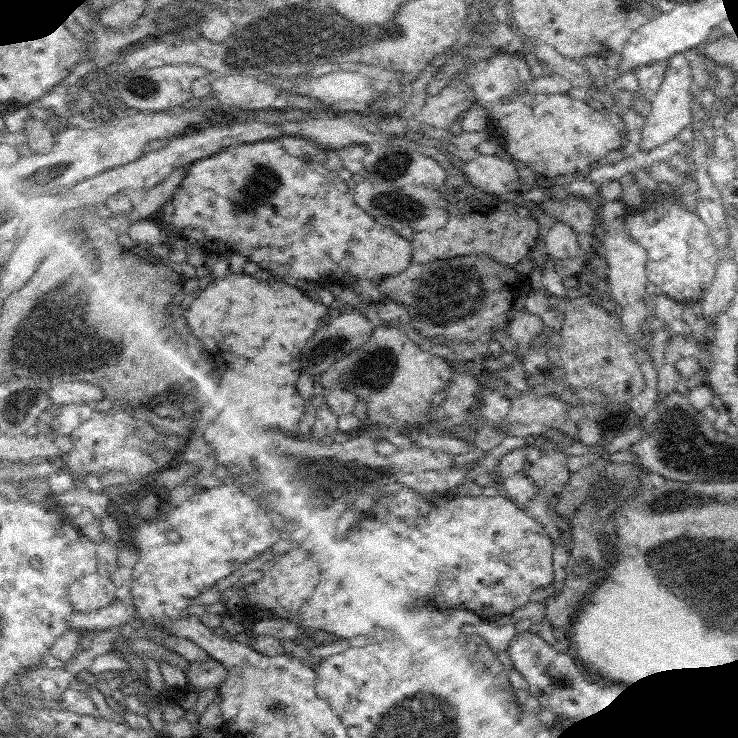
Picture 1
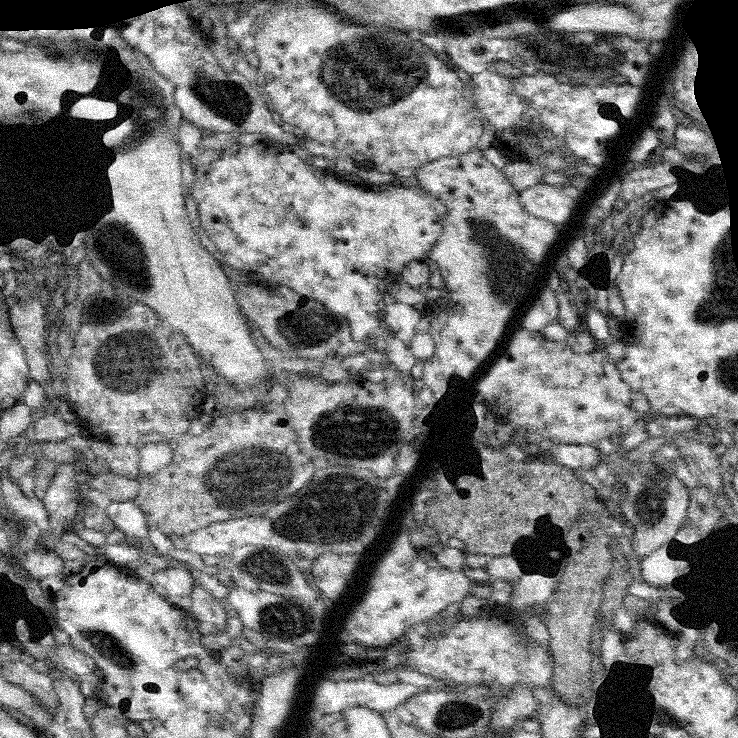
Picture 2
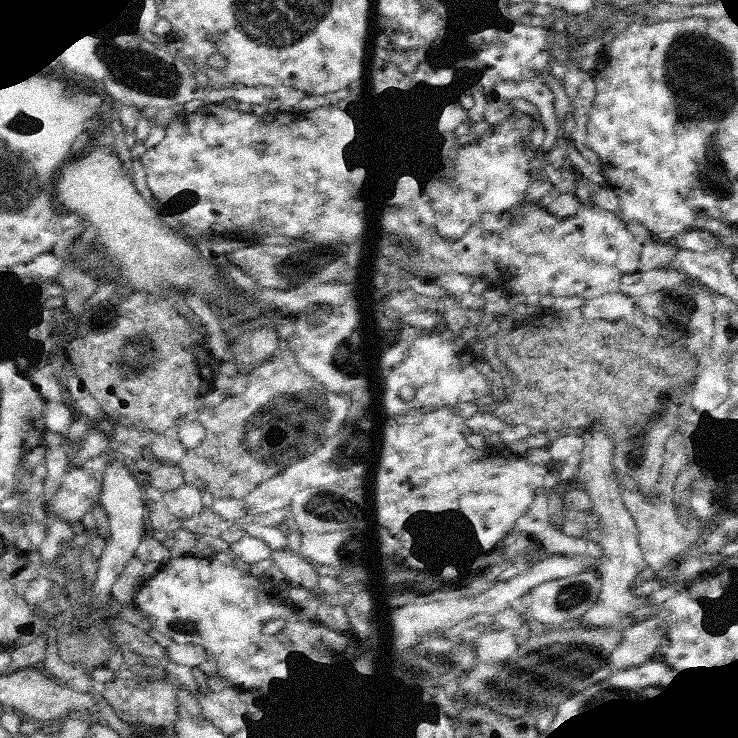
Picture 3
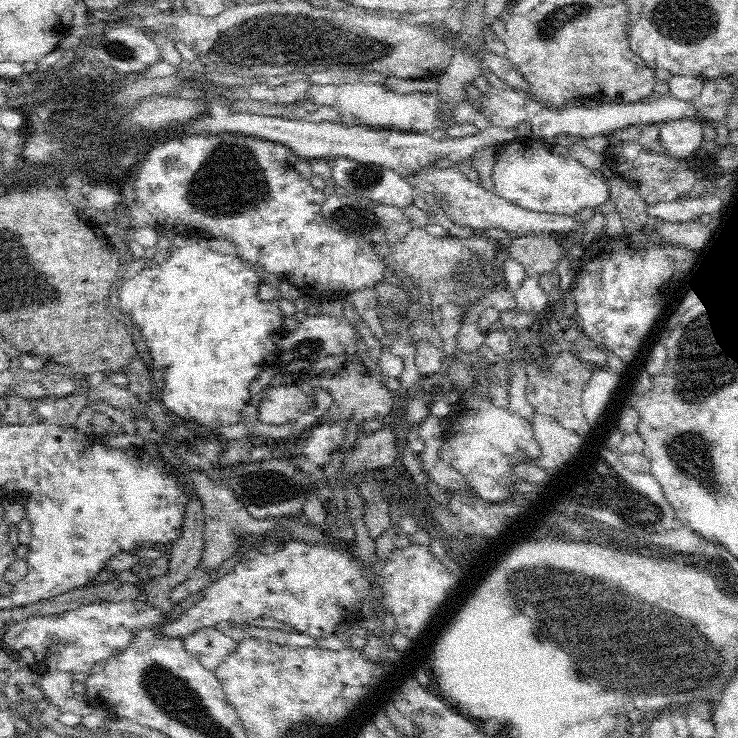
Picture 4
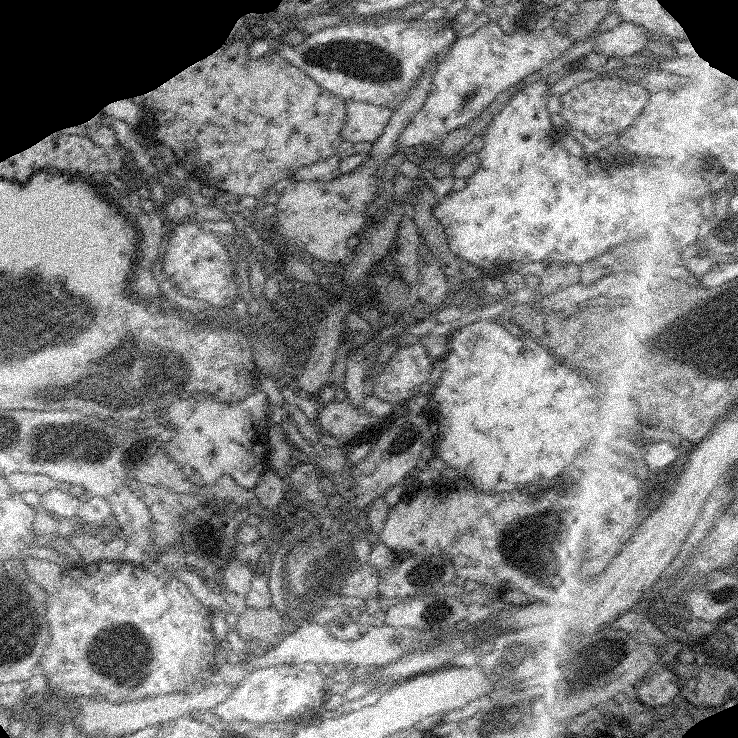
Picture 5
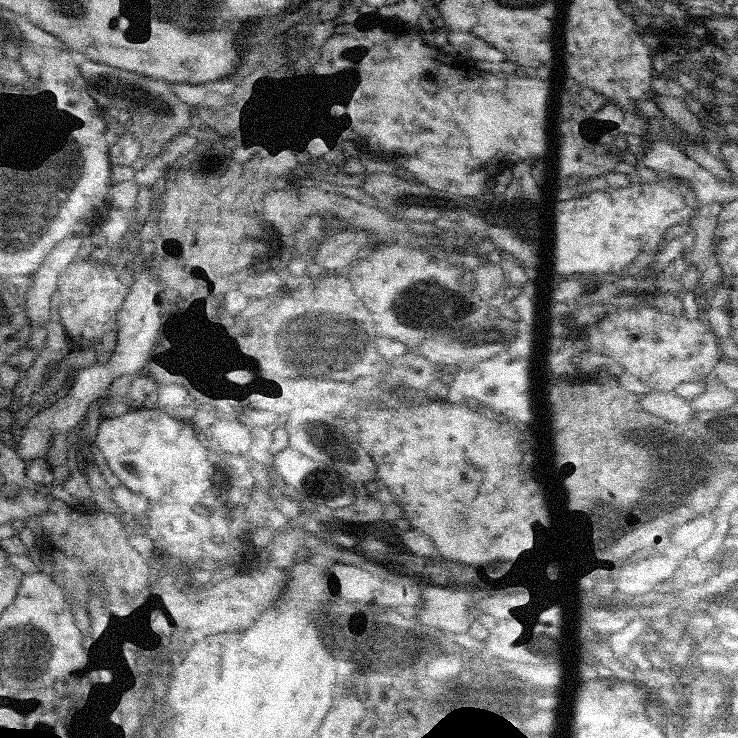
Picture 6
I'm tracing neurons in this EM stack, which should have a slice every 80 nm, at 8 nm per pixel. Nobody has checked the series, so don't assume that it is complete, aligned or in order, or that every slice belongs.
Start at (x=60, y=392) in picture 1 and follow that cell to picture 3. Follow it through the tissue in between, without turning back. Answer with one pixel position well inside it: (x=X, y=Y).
(x=615, y=305)

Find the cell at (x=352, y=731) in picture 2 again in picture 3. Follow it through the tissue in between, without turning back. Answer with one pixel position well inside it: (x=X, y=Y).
(x=497, y=645)

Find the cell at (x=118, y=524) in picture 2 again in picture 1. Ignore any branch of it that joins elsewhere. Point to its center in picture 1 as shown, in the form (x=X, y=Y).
(x=560, y=242)

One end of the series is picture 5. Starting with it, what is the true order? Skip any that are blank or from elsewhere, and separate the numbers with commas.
5, 4, 1, 6, 3, 2

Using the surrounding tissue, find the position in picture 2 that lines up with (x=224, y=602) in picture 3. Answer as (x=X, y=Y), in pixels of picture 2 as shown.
(x=137, y=623)

